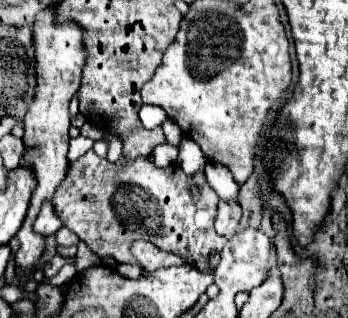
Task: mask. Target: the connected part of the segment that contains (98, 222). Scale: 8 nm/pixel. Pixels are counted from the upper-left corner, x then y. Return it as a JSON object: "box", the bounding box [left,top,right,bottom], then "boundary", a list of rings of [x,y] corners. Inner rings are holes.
{"box":[52,149,226,273],"boundary":[[[90,149],[78,161],[70,163],[66,179],[52,197],[52,205],[64,227],[76,233],[98,257],[110,255],[118,263],[138,265],[130,253],[130,243],[144,239],[162,251],[180,255],[198,271],[212,273],[210,255],[220,253],[226,243],[214,231],[218,199],[202,171],[186,175],[178,165],[158,169],[150,159],[108,163]],[[192,187],[198,187],[198,199],[192,197]]]}

